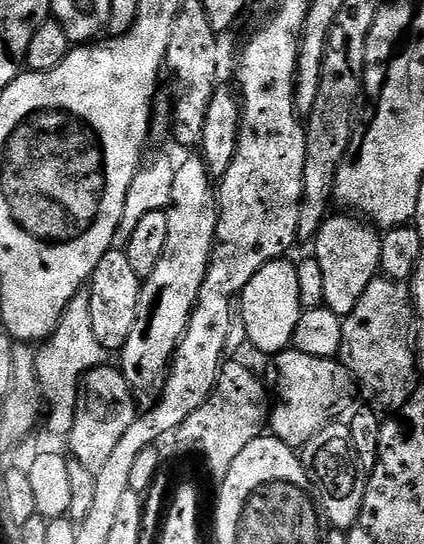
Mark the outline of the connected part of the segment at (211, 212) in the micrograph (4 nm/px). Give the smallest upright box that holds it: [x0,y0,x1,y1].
[119,155,219,370]

